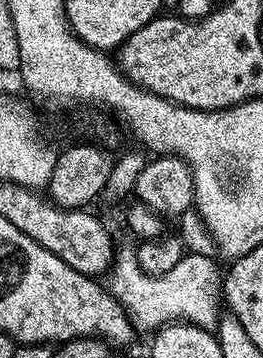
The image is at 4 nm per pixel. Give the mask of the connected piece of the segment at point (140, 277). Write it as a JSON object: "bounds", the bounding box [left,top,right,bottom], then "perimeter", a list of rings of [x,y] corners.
{"bounds":[106,207,222,332],"perimeter":[[[194,207],[180,215],[178,223],[179,237],[189,255],[180,259],[170,273],[148,275],[142,265],[138,265],[131,250],[121,250],[107,272],[106,286],[110,294],[123,305],[137,328],[159,329],[170,323],[182,322],[215,332],[222,314],[222,271],[207,257],[217,256],[216,242]]]}

